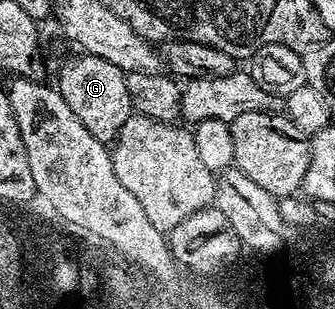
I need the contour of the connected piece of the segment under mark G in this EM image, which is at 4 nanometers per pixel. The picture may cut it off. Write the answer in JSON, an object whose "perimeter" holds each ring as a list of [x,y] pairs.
{"perimeter":[[[79,52],[76,55],[76,58],[69,59],[59,70],[59,82],[57,81],[59,95],[65,100],[65,104],[69,104],[69,108],[73,108],[73,116],[77,116],[77,120],[81,120],[81,124],[85,124],[85,128],[89,128],[89,132],[97,136],[97,140],[101,140],[104,144],[114,143],[125,120],[129,120],[133,113],[127,74],[121,68],[117,68],[117,64],[101,60],[101,56],[93,56],[86,52]]]}

